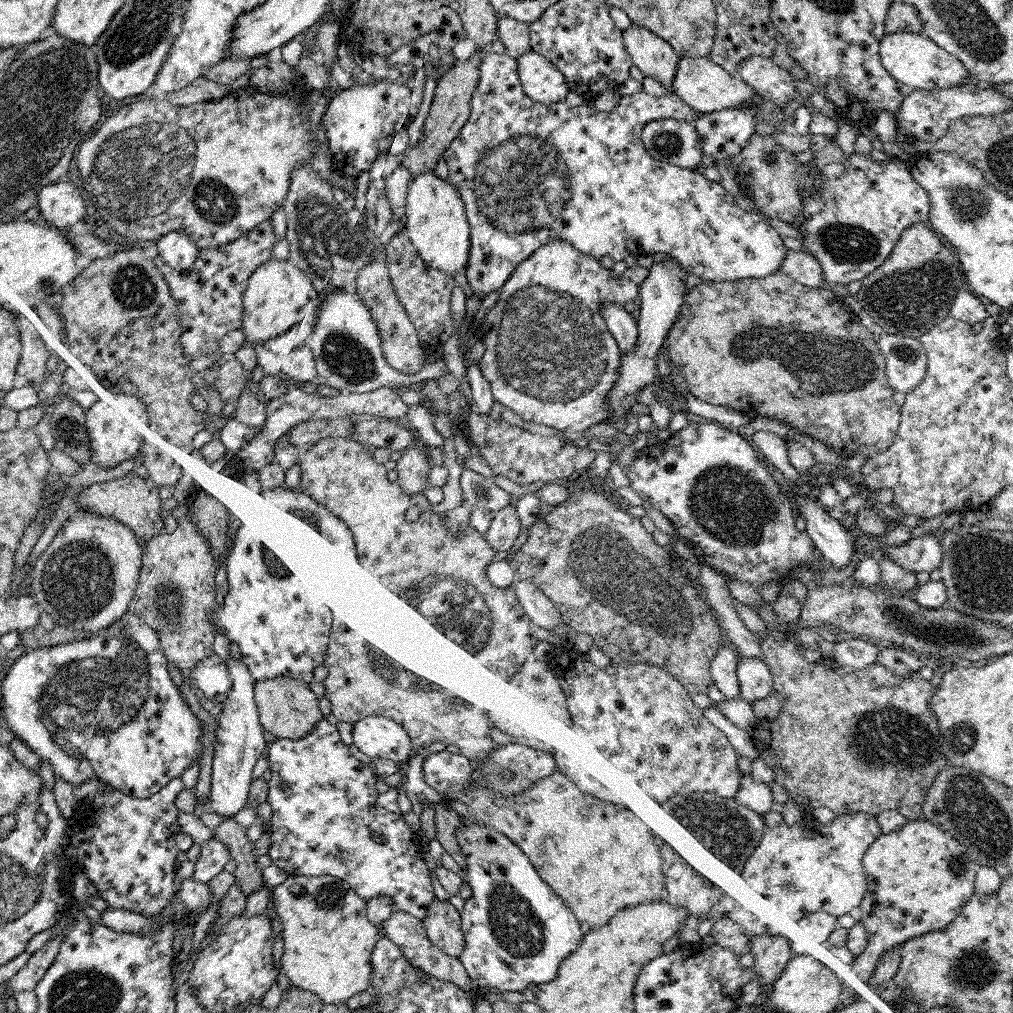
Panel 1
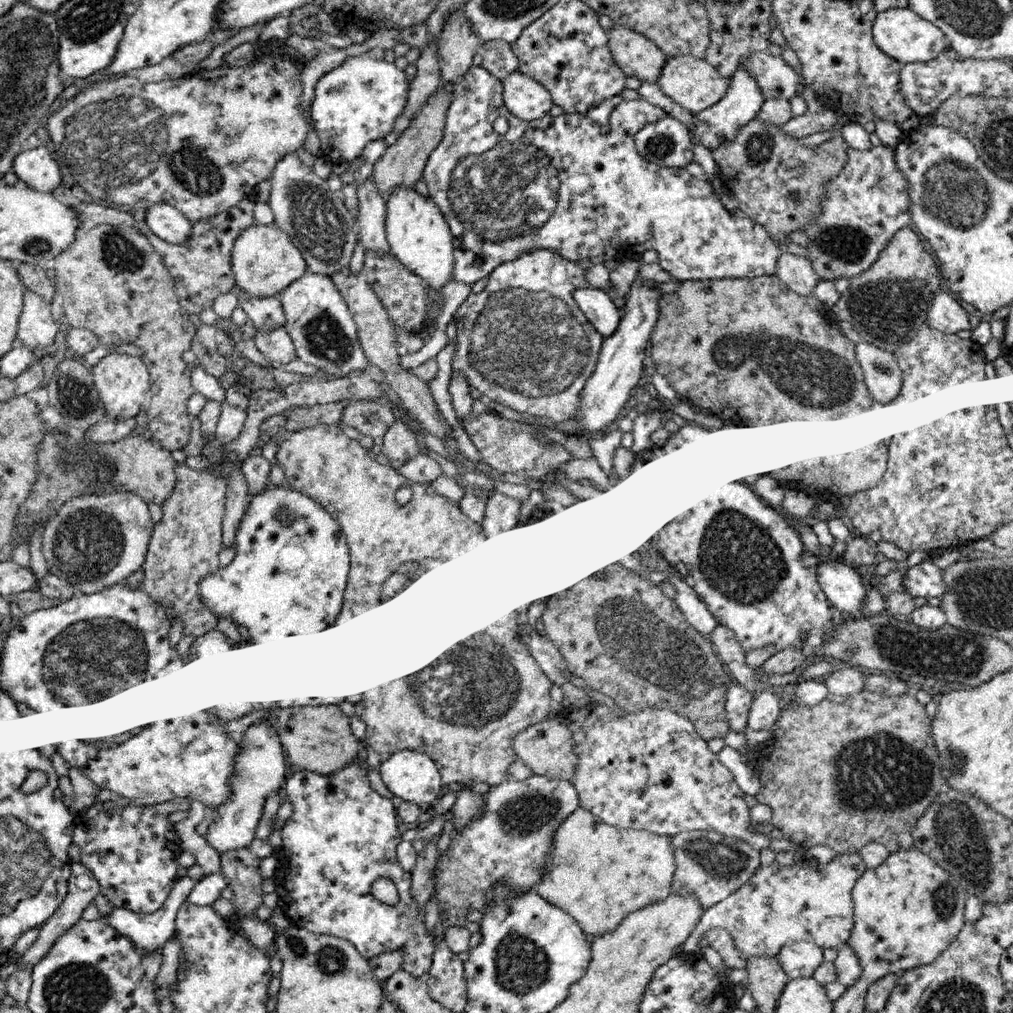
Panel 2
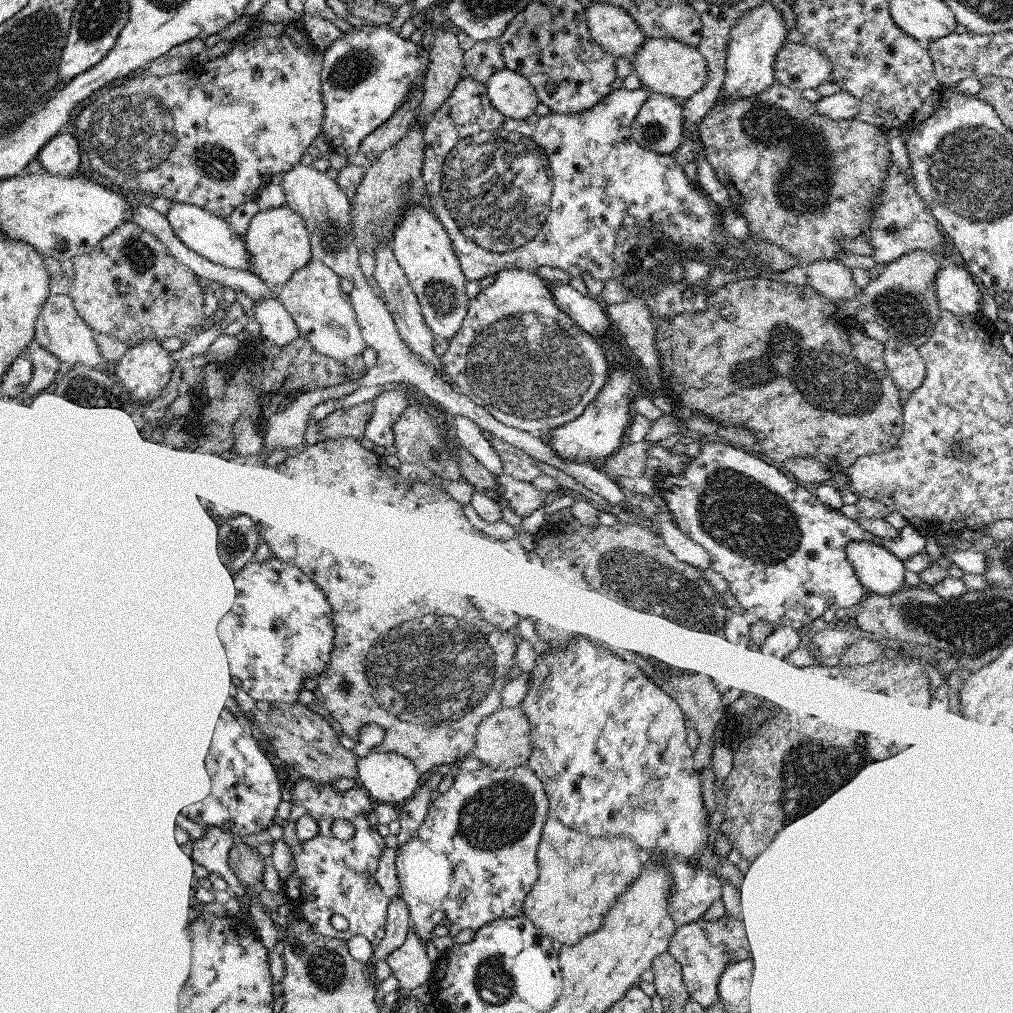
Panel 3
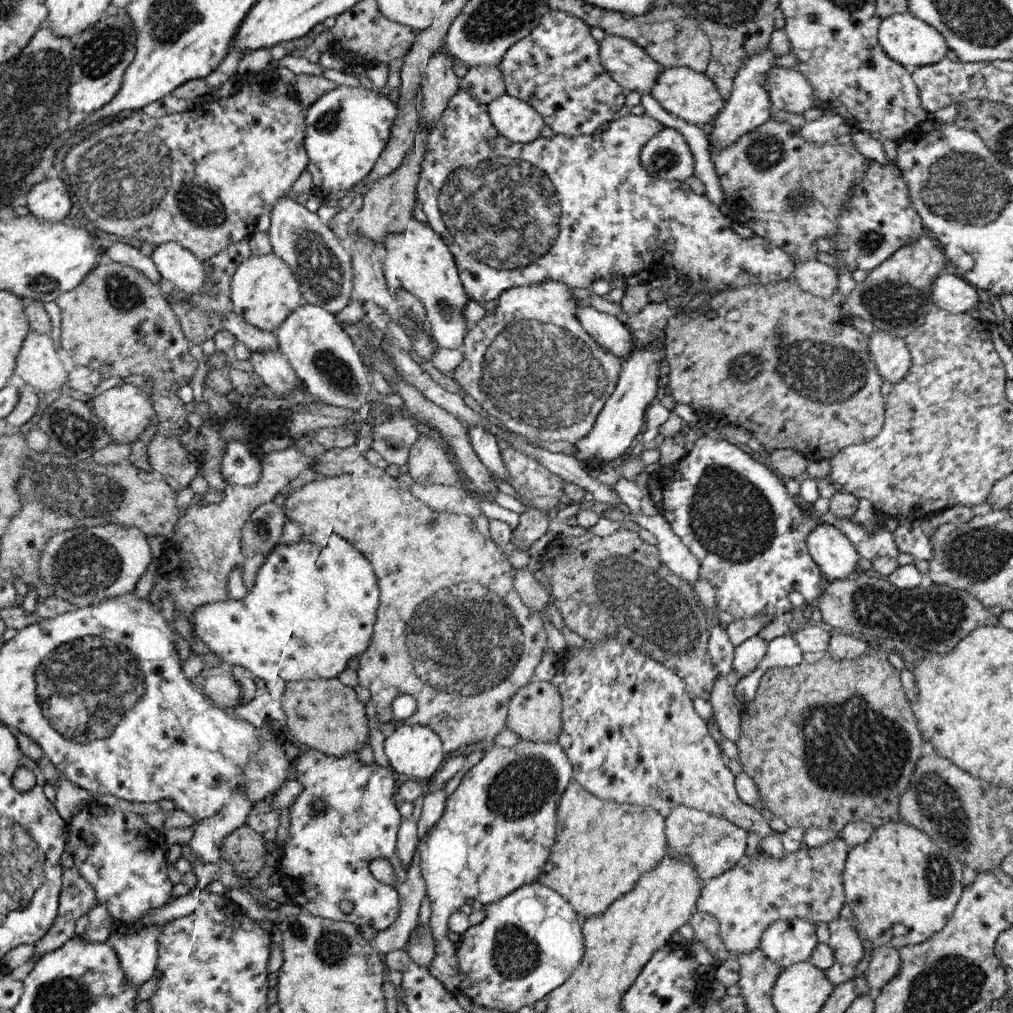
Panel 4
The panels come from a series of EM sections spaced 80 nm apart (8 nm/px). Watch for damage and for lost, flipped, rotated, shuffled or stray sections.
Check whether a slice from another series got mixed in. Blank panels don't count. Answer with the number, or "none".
none

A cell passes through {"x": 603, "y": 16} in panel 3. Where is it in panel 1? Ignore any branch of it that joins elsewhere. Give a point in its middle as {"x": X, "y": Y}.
{"x": 654, "y": 57}

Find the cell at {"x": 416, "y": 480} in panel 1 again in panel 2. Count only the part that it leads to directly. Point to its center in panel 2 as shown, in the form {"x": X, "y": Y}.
{"x": 401, "y": 443}

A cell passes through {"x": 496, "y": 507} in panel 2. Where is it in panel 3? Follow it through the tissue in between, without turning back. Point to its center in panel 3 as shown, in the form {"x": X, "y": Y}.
{"x": 523, "y": 498}

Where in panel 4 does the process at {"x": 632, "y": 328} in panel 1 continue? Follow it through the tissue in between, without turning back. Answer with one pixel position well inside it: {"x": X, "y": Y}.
{"x": 612, "y": 333}

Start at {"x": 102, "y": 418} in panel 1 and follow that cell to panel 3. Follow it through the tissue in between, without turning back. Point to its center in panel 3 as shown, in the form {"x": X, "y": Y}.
{"x": 145, "y": 370}

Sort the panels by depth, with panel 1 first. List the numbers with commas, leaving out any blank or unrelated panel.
1, 2, 4, 3

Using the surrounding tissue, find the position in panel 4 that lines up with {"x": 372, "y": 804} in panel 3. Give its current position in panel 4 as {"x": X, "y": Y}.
{"x": 394, "y": 781}

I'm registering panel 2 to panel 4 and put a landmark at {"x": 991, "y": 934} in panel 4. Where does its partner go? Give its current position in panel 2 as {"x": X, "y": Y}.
{"x": 997, "y": 953}

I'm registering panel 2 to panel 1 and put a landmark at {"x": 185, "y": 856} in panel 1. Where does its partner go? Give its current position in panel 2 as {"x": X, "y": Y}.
{"x": 184, "y": 872}

